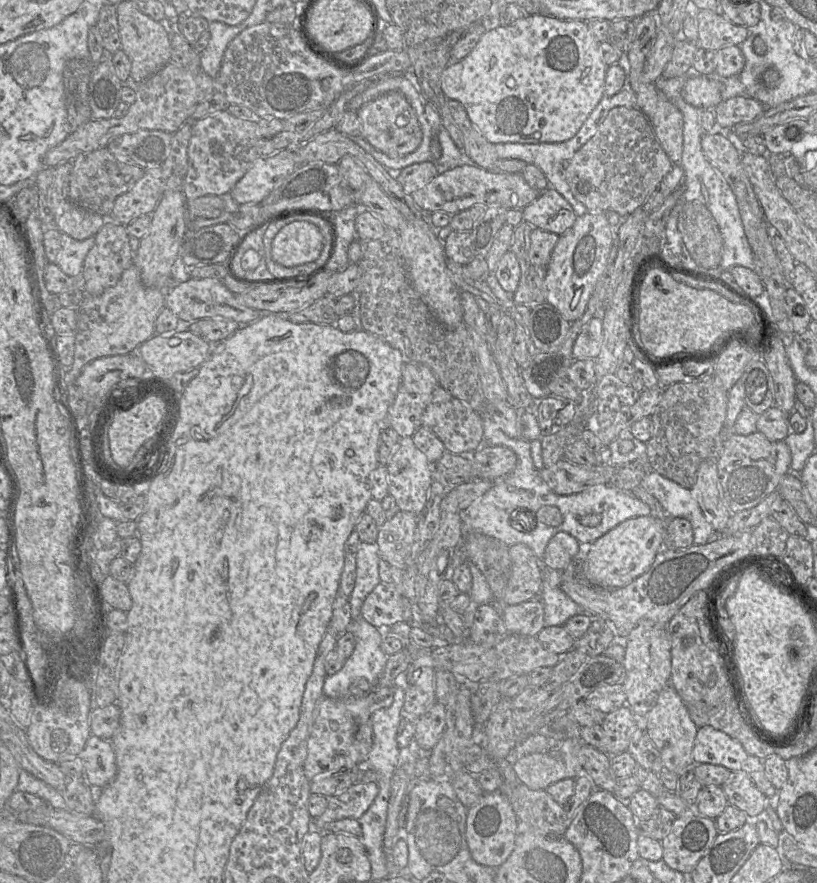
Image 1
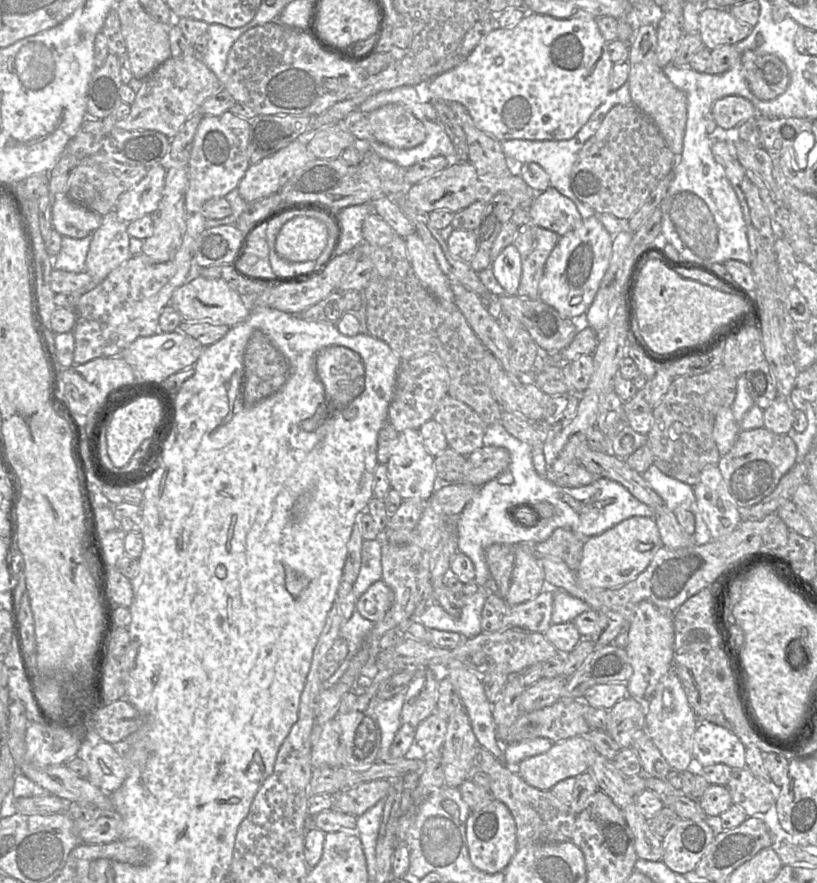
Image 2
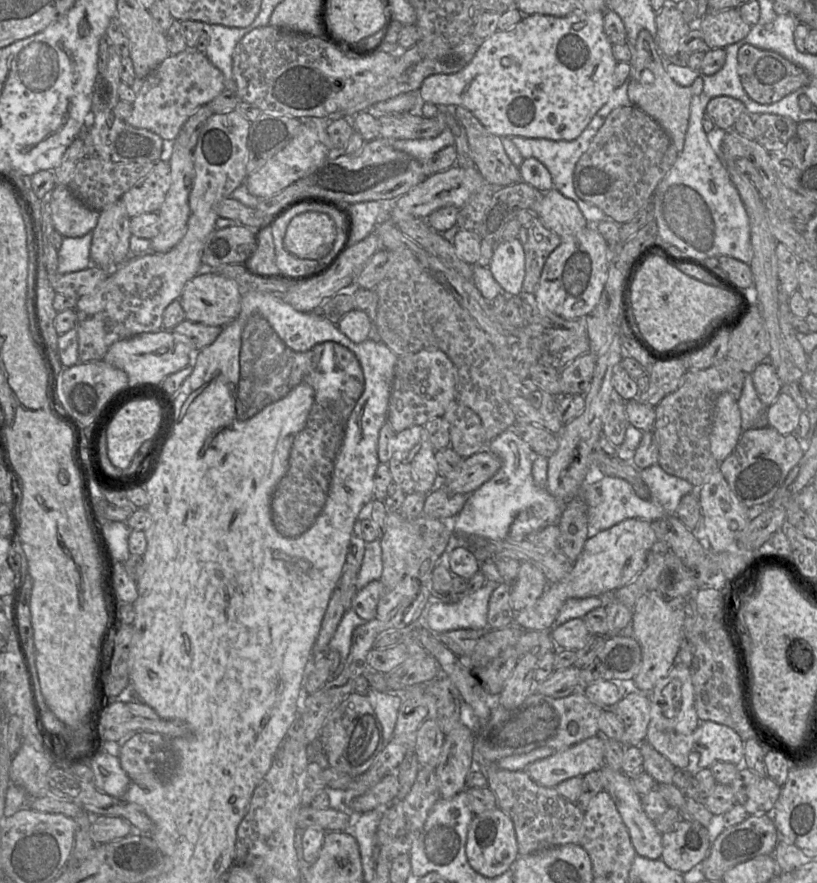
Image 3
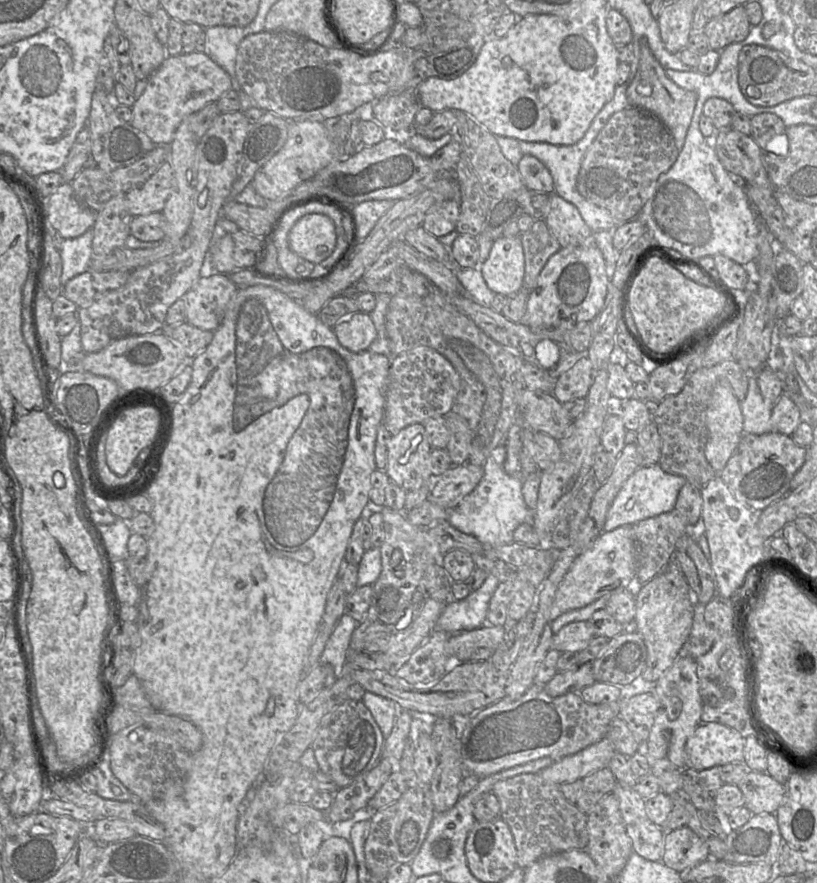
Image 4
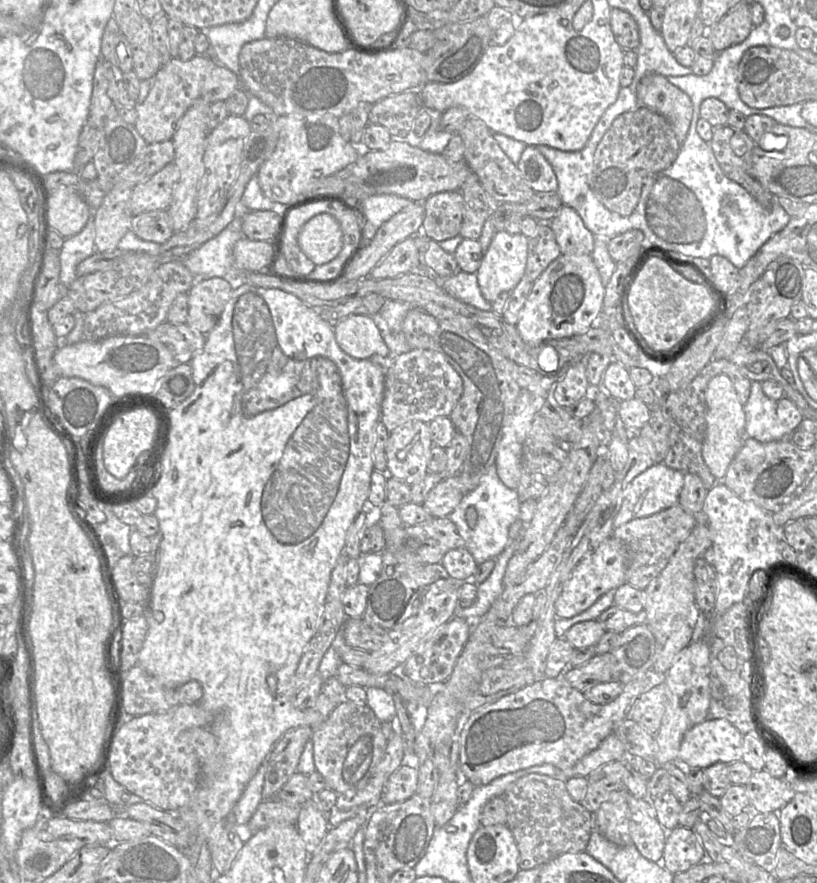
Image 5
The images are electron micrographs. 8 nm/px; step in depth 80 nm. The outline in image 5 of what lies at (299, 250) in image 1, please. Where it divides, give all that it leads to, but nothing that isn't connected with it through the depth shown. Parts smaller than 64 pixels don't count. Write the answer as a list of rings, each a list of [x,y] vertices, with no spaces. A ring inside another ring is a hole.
[[[322,213],[311,218],[298,235],[302,252],[315,264],[325,264],[334,259],[342,249],[342,231],[337,220]]]

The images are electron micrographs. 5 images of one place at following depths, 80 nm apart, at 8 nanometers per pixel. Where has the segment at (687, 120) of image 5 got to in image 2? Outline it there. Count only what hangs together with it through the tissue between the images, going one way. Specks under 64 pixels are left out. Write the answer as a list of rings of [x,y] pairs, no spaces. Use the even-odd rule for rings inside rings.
[[[653,25],[641,26],[635,38],[628,44],[628,61],[630,65],[628,83],[632,105],[636,106],[654,121],[667,147],[673,154],[679,156],[683,151],[683,140],[687,121],[687,97],[685,92],[679,90],[671,83],[665,75],[663,69],[658,65],[656,55],[657,29]]]

